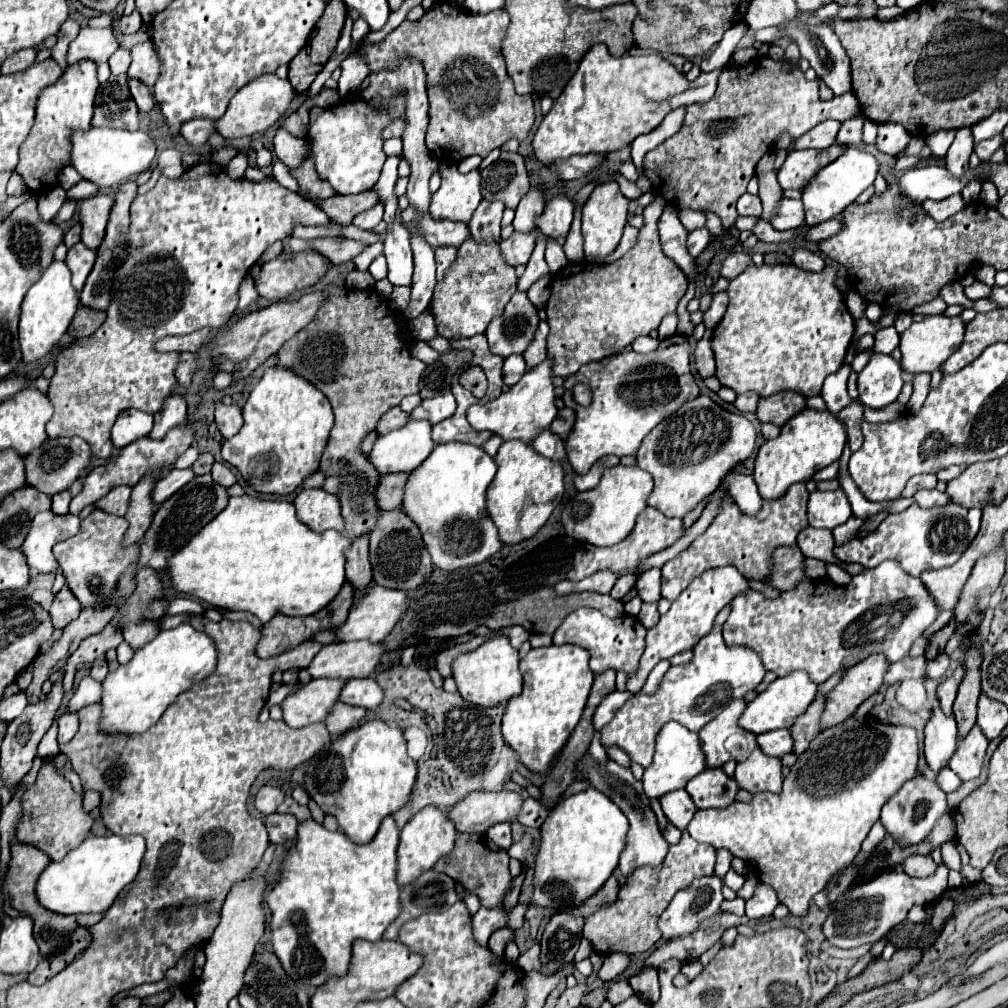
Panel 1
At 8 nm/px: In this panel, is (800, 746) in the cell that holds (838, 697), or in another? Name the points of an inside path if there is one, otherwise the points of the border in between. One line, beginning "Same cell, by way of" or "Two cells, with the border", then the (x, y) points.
Two cells, with the border (823, 729), (823, 727), (821, 726), (820, 719), (822, 713), (824, 712), (824, 709), (826, 708), (827, 694)

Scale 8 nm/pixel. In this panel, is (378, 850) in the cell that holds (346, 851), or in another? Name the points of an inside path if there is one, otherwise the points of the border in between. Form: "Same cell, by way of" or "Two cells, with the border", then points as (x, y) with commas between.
Same cell, by way of (367, 871)

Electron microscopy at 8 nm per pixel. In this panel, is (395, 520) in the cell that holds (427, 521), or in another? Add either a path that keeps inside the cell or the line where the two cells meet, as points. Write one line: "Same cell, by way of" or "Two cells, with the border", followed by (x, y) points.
Two cells, with the border (402, 510), (420, 528), (426, 549), (428, 549), (431, 555), (436, 571)

